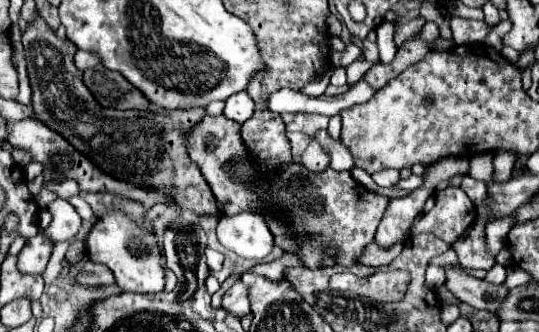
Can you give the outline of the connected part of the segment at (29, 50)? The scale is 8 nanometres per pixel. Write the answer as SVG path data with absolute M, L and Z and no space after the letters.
M42 18L36 24L28 26L26 34L22 36L24 56L26 56L26 70L32 88L32 110L36 120L50 126L58 134L62 134L78 152L82 152L96 168L114 176L116 180L130 182L136 186L144 186L154 192L164 192L174 198L174 202L182 208L192 210L198 216L218 216L218 202L204 180L200 168L188 156L188 136L190 130L202 120L206 114L204 108L188 108L188 110L112 110L102 108L94 96L86 90L82 82L82 72L74 66L74 44L68 40L56 38L56 34L46 26Z

